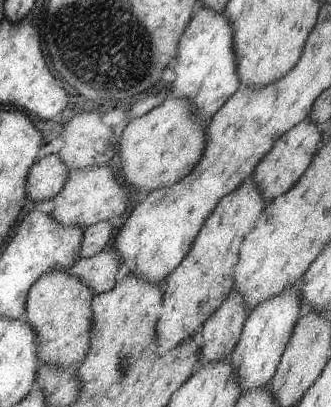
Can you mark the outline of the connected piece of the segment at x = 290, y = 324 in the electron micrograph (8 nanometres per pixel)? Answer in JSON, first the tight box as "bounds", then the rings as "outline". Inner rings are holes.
{"bounds":[228,283,302,391],"outline":[[[300,283],[288,290],[282,290],[280,294],[261,302],[245,320],[241,339],[228,357],[228,362],[236,372],[243,391],[267,386],[273,379],[287,342],[292,336],[294,325],[299,319],[302,302],[299,285]]]}

